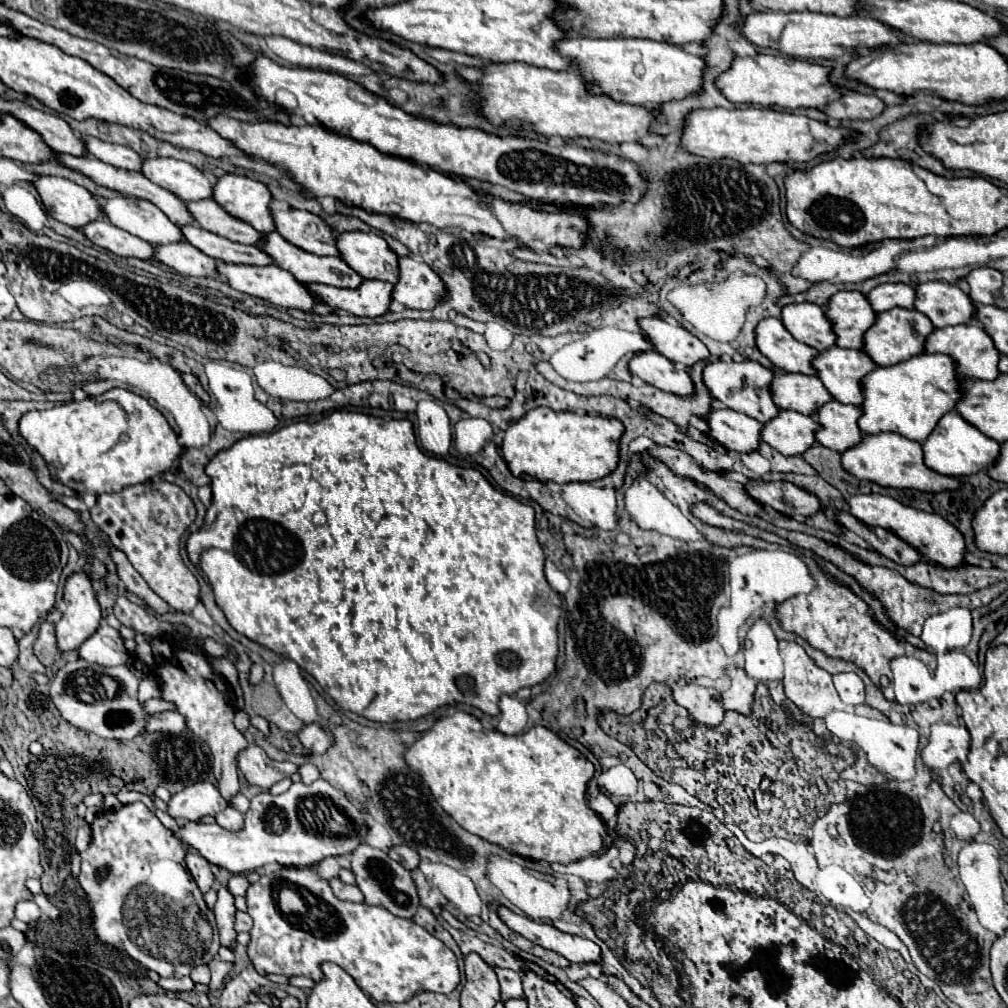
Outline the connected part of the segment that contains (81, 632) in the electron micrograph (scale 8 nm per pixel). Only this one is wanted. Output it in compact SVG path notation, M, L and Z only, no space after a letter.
M79 571L67 577L63 587L63 599L67 609L63 617L55 623L59 651L79 647L85 639L89 639L97 631L101 621L101 607L97 601L97 593L87 573Z

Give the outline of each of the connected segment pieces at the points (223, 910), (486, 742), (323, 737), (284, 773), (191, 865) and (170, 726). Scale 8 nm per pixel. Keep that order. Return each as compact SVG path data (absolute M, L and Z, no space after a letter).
M219 887L219 899L213 907L215 919L217 919L217 931L221 937L221 945L235 951L235 905L233 905L233 895L227 891L227 887Z
M457 711L437 719L437 723L407 749L405 761L423 777L443 811L463 829L509 853L547 863L573 863L601 853L601 843L607 841L605 823L585 805L585 789L595 771L593 763L545 727L533 727L527 733L509 737L483 729L473 715Z
M317 723L305 725L301 731L297 731L297 737L309 753L325 753L333 743L331 735Z
M249 739L247 751L239 753L239 761L237 763L239 763L239 769L243 771L245 779L251 785L257 785L263 791L269 791L275 783L291 777L299 769L295 763L269 759L265 755L265 751L261 747L257 747L251 739Z
M187 853L187 855L185 855L185 865L187 865L189 873L193 875L197 887L199 887L203 893L207 893L207 891L213 887L213 883L215 883L215 877L213 877L213 873L211 873L209 861L203 859L203 857L199 857L199 853Z
M173 711L153 713L147 717L147 725L145 725L145 731L149 731L149 733L153 733L153 731L181 733L185 729L187 729L187 725L183 725L183 717L179 717L179 713L173 713Z

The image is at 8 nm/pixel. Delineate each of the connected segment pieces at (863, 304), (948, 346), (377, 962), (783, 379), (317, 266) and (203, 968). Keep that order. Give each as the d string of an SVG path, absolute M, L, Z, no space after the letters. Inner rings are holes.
M839 291L829 297L825 317L833 325L837 347L859 349L859 337L863 337L863 329L875 321L875 311L867 305L867 297L863 297L863 293Z
M975 321L965 323L965 325L933 329L933 333L929 333L925 339L925 351L949 355L955 361L957 373L963 377L991 379L991 377L999 375L999 371L997 371L999 351L995 349L995 345L991 345L991 337L987 337L987 333L983 333L983 329L979 329L979 325L975 325Z
M283 869L275 871L271 875L263 875L257 883L253 883L247 889L247 913L253 919L251 941L247 947L249 959L253 961L255 969L259 973L279 973L279 975L305 975L313 981L319 981L323 977L319 973L319 965L325 961L331 961L345 969L355 983L363 989L365 995L373 997L375 1001L389 1001L389 1003L403 1003L411 999L419 991L435 991L435 993L451 993L459 985L459 969L457 959L453 951L439 939L435 939L431 933L427 933L423 927L415 925L411 919L401 919L389 913L383 907L371 907L365 903L353 903L353 901L341 901L333 895L329 883L315 873L315 869ZM281 887L291 887L297 893L303 895L315 895L315 915L311 925L305 931L305 925L293 925L289 923L287 915L279 911L277 905L277 891Z
M781 373L775 375L769 385L773 403L779 409L793 409L803 415L815 413L823 401L831 401L833 397L823 389L823 383L815 375L801 373Z
M275 231L261 233L261 237L257 241L257 249L267 253L275 261L275 265L279 265L281 269L293 273L293 277L301 283L325 283L325 285L339 285L339 287L355 289L355 285L359 285L359 281L363 281L363 277L355 277L355 273L351 273L351 269L347 269L347 265L343 265L343 261L339 261L339 257L319 257L319 255L307 253L303 249L295 249L295 245L291 245L289 241L283 241L283 237L279 237L279 233L275 233Z
M197 965L195 969L191 969L191 979L193 979L193 983L209 985L209 967L207 965Z

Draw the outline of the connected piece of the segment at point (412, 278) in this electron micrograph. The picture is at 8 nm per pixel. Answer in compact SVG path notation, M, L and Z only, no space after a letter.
M399 257L399 279L393 285L391 297L409 309L431 309L443 295L443 281L435 277L435 271L415 259Z

